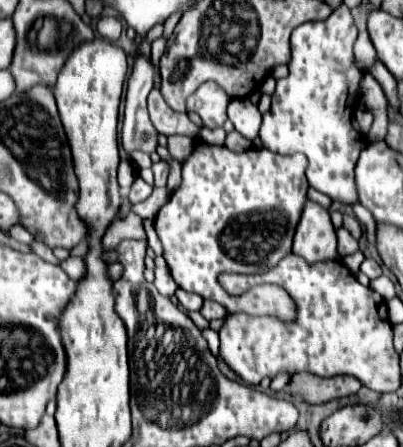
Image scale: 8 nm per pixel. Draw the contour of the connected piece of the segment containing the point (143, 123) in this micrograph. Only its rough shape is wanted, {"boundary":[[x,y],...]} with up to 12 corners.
{"boundary":[[137,53],[127,81],[123,147],[157,149],[147,113],[155,65]]}

